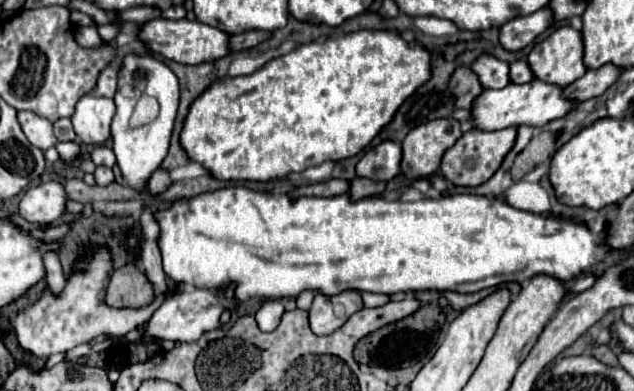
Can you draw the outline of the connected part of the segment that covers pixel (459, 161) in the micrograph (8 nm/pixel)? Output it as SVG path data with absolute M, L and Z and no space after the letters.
M505 128L505 130L495 130L495 132L481 132L481 130L469 130L465 132L455 146L451 146L441 160L439 172L453 182L455 186L477 186L489 180L493 172L501 166L501 160L505 158L505 152L513 148L513 140L517 136L515 128Z

